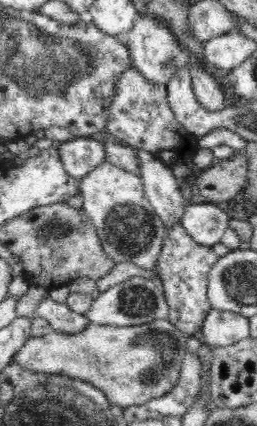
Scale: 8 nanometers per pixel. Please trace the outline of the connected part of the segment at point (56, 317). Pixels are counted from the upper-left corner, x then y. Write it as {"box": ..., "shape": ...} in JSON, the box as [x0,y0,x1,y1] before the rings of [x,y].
{"box":[35,297,90,334],"shape":[[[49,297],[37,305],[35,314],[44,318],[59,334],[77,334],[87,328],[90,320],[82,314],[73,312],[65,303],[57,303]]]}

